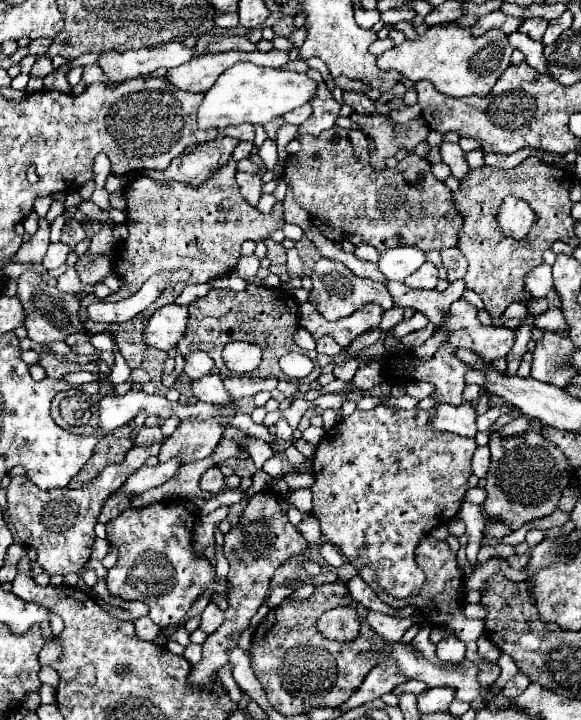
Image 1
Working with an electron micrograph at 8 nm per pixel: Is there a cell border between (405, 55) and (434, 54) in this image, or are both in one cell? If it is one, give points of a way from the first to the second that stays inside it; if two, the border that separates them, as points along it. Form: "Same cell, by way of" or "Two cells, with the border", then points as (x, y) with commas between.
Same cell, by way of (419, 48)

